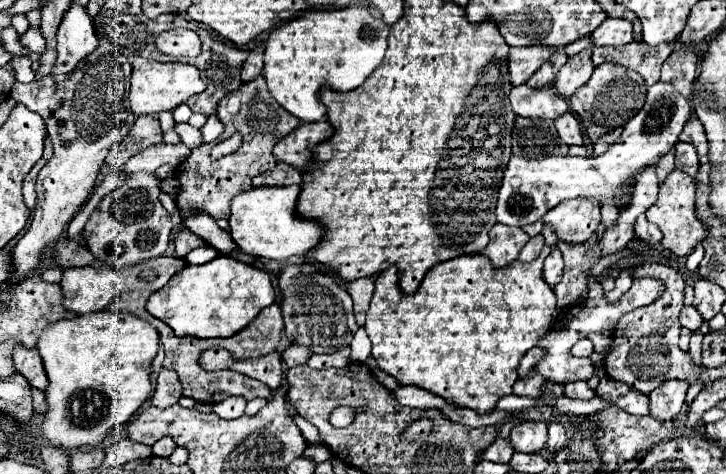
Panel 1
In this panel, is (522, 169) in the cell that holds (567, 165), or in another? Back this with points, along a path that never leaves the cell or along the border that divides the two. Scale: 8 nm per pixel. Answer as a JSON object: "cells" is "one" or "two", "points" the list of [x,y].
{"cells":"one","points":[[546,175]]}

